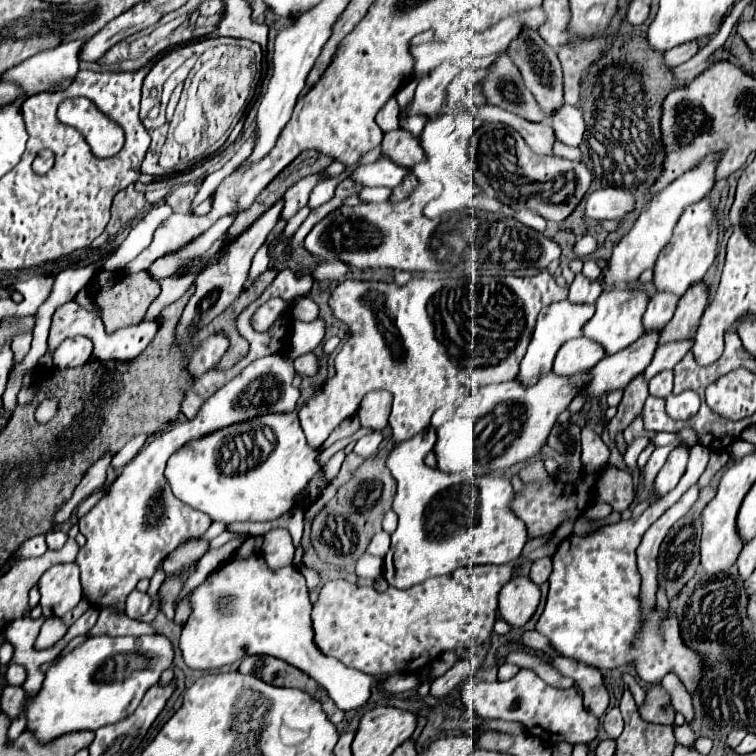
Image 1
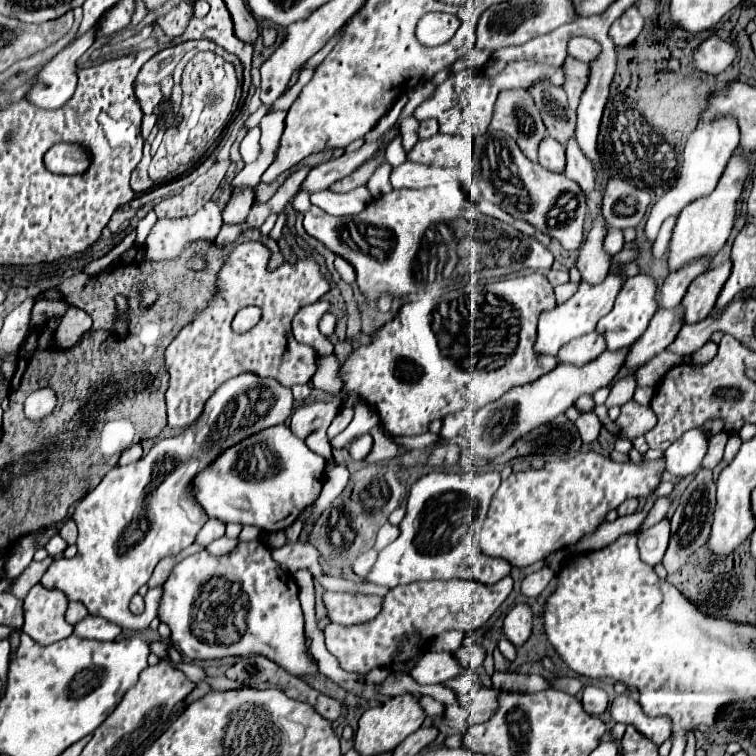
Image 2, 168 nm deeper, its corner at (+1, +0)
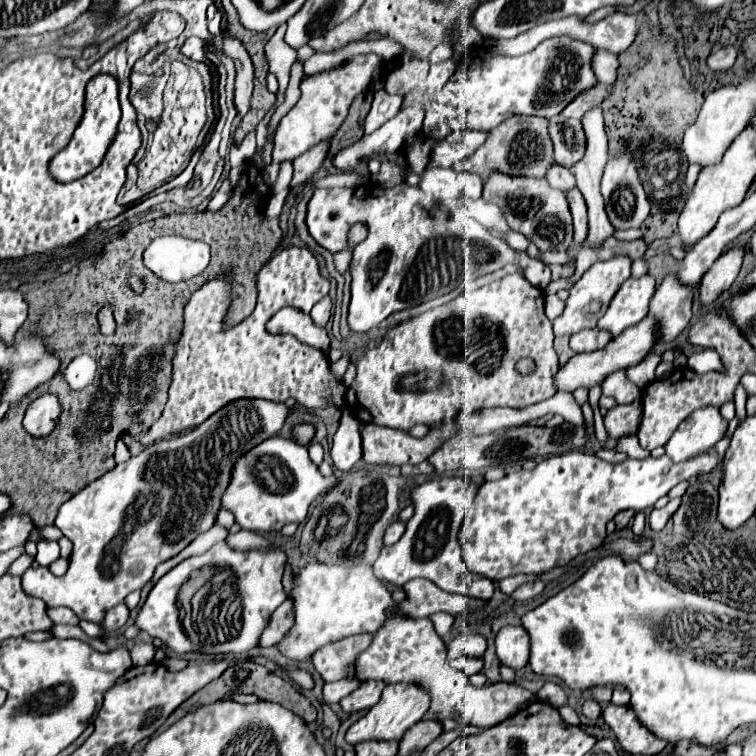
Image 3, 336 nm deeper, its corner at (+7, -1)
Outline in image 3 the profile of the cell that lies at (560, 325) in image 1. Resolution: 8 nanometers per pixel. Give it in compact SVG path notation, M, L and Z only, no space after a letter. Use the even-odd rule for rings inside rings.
M617 254L611 260L605 262L595 262L569 290L569 298L565 302L565 310L563 314L553 322L553 332L555 336L563 336L563 334L575 334L579 330L585 328L595 328L597 320L603 316L603 312L607 310L611 298L615 296L615 292L619 290L619 286L631 276L631 258L625 254Z

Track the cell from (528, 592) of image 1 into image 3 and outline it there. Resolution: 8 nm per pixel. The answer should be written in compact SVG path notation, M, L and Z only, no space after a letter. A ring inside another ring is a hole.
M505 626L495 640L497 658L503 666L521 670L529 662L529 636L521 626Z

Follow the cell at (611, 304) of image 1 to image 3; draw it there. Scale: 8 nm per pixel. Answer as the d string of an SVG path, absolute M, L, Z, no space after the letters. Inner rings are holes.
M647 274L641 278L629 278L613 296L607 312L599 320L599 328L607 328L613 336L619 336L625 328L639 324L649 312L649 300L655 292L655 280Z

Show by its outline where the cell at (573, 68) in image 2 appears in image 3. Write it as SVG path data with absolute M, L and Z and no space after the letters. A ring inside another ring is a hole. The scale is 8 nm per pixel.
M597 84L597 86L591 88L589 92L577 96L577 98L571 102L571 106L567 106L567 108L563 110L563 116L565 116L565 118L577 118L577 120L581 120L581 118L585 116L585 112L589 112L589 110L595 108L595 106L601 106L603 100L609 96L609 92L611 92L611 90L609 90L607 86Z

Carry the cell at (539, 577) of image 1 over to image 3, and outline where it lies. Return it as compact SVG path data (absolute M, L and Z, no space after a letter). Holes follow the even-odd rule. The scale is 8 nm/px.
M535 580L535 582L531 582L531 584L523 584L523 586L519 586L519 588L511 594L511 598L519 600L519 602L523 602L523 600L531 600L531 598L535 598L539 592L543 592L543 588L545 588L545 582Z

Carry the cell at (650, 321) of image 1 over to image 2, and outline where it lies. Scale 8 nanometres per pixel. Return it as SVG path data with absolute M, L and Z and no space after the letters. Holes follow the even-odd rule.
M693 263L693 267L685 267L685 271L669 273L667 279L665 279L665 283L663 283L663 287L661 287L657 305L661 309L675 309L681 303L687 287L689 287L689 283L697 275L701 275L703 271L707 271L707 267L709 267L709 263L705 263L705 267L701 267L701 263Z

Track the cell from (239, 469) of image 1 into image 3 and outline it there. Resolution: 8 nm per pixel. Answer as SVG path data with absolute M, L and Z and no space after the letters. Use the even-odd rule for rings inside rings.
M273 436L239 458L231 476L231 484L223 494L223 508L235 514L235 520L243 530L281 530L287 522L303 522L309 506L319 496L327 494L337 482L337 476L323 476L319 472L319 468L309 460L305 446L281 436ZM289 476L293 482L281 480Z

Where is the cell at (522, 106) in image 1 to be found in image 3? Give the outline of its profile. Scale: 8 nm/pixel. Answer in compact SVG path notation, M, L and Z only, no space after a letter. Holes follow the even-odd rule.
M513 116L511 120L505 120L499 124L499 128L493 128L489 132L487 144L479 148L479 152L471 154L465 160L463 170L477 174L481 180L487 180L491 172L507 174L507 176L529 176L529 178L543 178L553 162L553 144L547 130L549 122L545 118L537 116Z

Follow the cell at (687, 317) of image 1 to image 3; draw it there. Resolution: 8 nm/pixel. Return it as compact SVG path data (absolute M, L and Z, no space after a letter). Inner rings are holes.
M731 248L727 252L723 252L715 264L707 270L707 274L701 280L699 286L699 302L701 304L713 304L723 292L727 292L731 288L731 284L735 282L741 264L743 264L743 256L745 256L745 248Z

